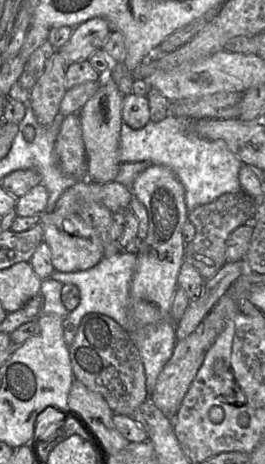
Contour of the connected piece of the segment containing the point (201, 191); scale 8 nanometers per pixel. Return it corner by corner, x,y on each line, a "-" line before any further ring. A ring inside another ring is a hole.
168,114
160,122
149,121
140,129
132,129
122,122
119,142
121,163
147,162
171,169
185,190
188,212
207,204
225,193
240,191
239,170
243,163
223,140
208,140
189,131
191,119

